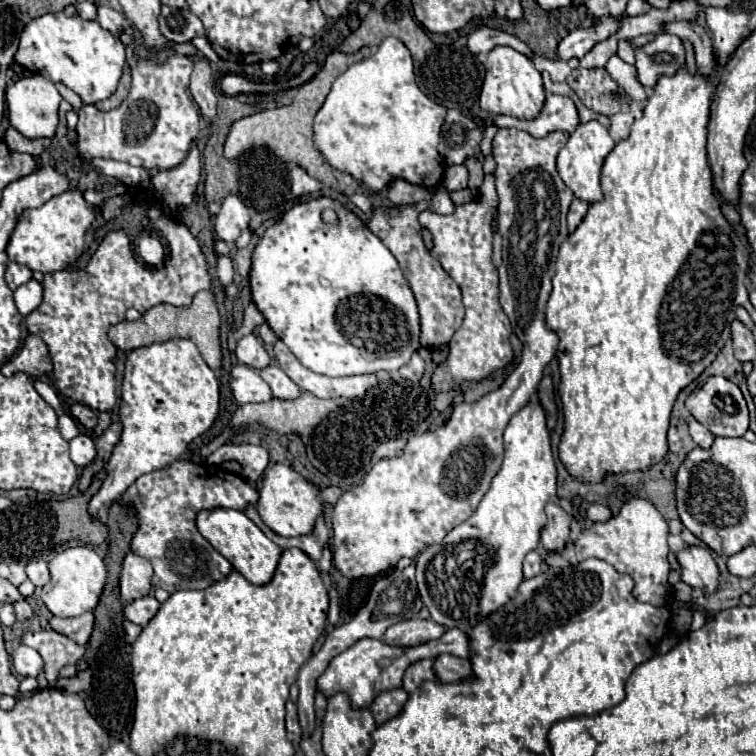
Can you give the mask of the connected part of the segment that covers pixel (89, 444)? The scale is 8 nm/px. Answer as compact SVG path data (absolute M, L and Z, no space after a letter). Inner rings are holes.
M78 435L70 441L70 457L78 467L86 467L96 455L94 441L88 435Z

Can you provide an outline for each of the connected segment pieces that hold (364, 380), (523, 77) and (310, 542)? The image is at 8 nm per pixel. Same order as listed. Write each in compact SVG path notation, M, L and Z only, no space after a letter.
M278 339L274 343L274 355L282 367L282 371L302 389L310 391L322 399L328 397L348 397L356 399L362 397L370 387L378 385L376 375L354 375L354 377L326 377L320 373L310 371L304 367L292 353L290 349Z
M494 47L484 63L486 77L480 91L480 107L492 115L512 115L518 119L534 119L544 105L544 83L534 61L512 47Z
M248 505L244 513L246 513L246 515L248 515L248 517L250 517L250 519L252 519L274 543L276 543L276 545L280 545L280 547L284 547L284 549L300 547L312 561L320 561L322 549L324 549L324 545L330 541L328 523L326 523L324 517L318 519L318 523L316 523L316 527L314 527L314 531L312 531L310 535L304 535L304 537L280 537L280 535L276 535L274 531L270 531L270 529L264 525L264 521L258 517L254 505Z

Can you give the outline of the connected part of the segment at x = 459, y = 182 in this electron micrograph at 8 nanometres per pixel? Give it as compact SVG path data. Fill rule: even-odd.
M450 165L444 175L444 185L450 191L464 189L468 185L468 169L464 165Z

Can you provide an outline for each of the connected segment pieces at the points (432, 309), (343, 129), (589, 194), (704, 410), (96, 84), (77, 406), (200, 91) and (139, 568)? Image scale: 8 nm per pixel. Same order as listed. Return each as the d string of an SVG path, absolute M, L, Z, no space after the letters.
M438 189L432 197L432 201L422 201L418 205L402 205L402 207L388 207L378 209L372 213L368 221L368 229L380 237L380 241L392 251L392 255L398 259L420 309L420 321L422 321L422 347L440 347L442 343L448 343L454 335L454 331L460 327L464 319L464 305L460 299L460 287L450 279L450 275L440 267L440 263L430 255L430 251L424 247L422 235L420 235L420 223L418 215L428 209L436 213L454 213L456 205L450 199L448 189Z
M388 37L378 47L376 55L350 65L332 83L328 97L314 119L314 145L334 169L352 175L356 181L362 181L370 191L382 191L394 179L436 187L444 175L444 159L436 149L444 117L446 107L430 101L418 89L412 57L406 45L396 37Z
M588 121L580 123L578 129L568 137L568 143L562 147L558 155L558 173L562 181L570 187L574 197L586 201L586 203L596 203L602 201L602 189L600 189L600 171L606 155L614 149L614 139L610 137L608 129L600 125L598 121Z
M710 377L700 389L692 391L686 399L686 409L700 421L710 433L718 437L742 437L748 429L748 407L742 397L742 391L736 383L724 377Z
M48 13L28 23L24 35L20 35L16 61L52 83L64 83L76 91L84 103L96 103L116 91L126 53L122 41L110 31L104 31L96 21L86 21L80 15L66 17L64 13Z
M74 403L74 405L70 407L70 413L72 413L72 417L74 417L78 423L82 423L86 429L92 429L92 427L96 425L96 421L98 421L98 413L96 413L94 409L90 409L88 405L82 405L82 403Z
M198 59L194 63L194 71L190 79L190 93L200 107L204 121L210 125L216 119L216 87L214 87L210 63L206 59Z
M128 553L124 557L122 565L122 577L120 577L120 595L126 603L140 599L150 593L152 585L152 565L148 559L138 557L134 553Z

